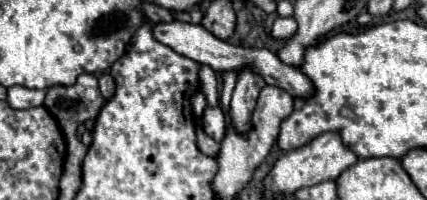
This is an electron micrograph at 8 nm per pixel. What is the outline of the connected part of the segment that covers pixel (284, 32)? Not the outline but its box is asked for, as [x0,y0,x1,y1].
[271,18,297,40]

